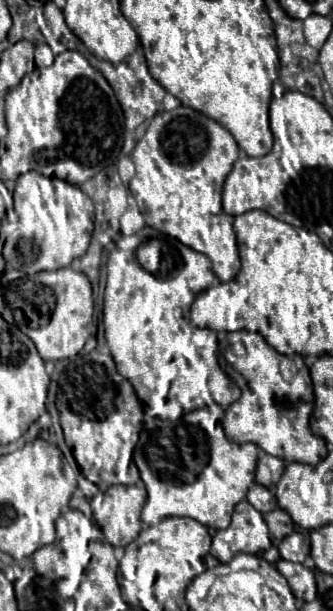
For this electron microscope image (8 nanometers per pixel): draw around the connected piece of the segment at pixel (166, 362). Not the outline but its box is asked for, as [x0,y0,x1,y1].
[103,233,241,421]

